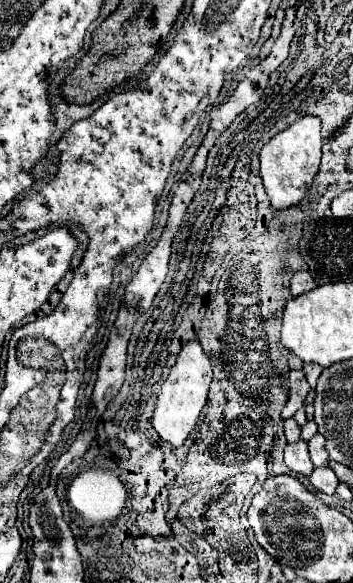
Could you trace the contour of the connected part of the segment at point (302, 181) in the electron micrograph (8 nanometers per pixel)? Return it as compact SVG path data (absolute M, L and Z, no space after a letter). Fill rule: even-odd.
M312 115L294 121L288 129L274 135L262 147L262 151L260 151L260 177L262 177L264 189L266 189L274 209L288 209L288 207L298 205L304 199L308 187L312 185L312 179L318 173L320 155L322 155L320 119L312 117Z

